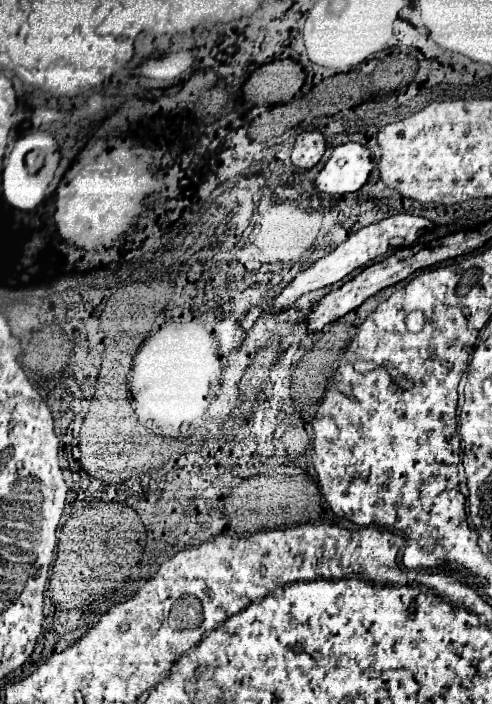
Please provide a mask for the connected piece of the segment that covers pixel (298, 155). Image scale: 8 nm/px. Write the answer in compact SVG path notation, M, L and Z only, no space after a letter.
M306 130L306 132L298 134L298 138L294 142L292 164L296 168L312 168L314 164L318 164L324 150L326 150L326 142L324 142L324 136L320 134L320 130Z

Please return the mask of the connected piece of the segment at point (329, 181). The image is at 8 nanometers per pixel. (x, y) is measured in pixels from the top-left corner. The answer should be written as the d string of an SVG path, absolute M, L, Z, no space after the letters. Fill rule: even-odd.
M346 142L334 148L334 154L314 180L314 188L324 194L350 194L362 188L374 168L366 146Z

